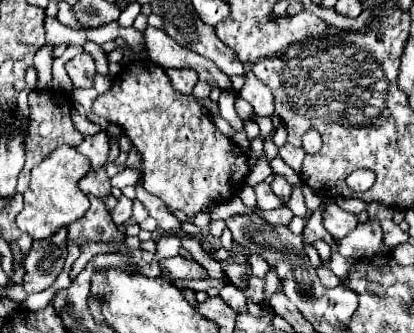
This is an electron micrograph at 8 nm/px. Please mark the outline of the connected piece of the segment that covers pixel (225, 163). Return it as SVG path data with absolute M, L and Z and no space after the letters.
M149 59L131 61L129 65L125 65L115 75L109 91L105 91L93 101L93 113L109 119L111 123L123 129L133 149L143 157L143 187L151 195L159 197L171 213L183 211L187 215L195 215L201 211L203 205L227 201L239 191L239 187L243 187L245 177L249 175L247 155L231 139L217 131L209 113L197 103L193 95L183 95L175 91L165 71L159 65L153 65Z

